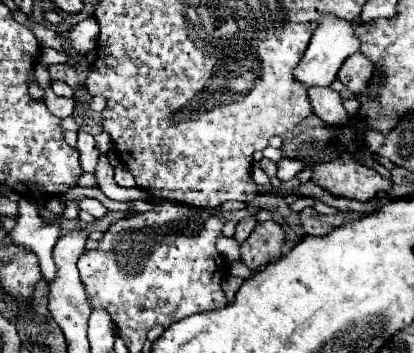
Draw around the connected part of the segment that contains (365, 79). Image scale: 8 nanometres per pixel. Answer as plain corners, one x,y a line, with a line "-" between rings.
357,53
357,55
351,55
343,65
341,65
341,71
337,75
337,79
353,93
361,93
365,91
365,87
369,85
369,79
373,75
373,63
363,55
363,53

